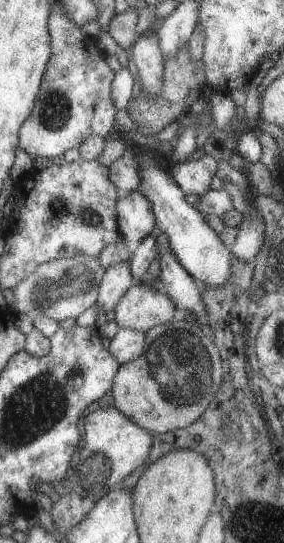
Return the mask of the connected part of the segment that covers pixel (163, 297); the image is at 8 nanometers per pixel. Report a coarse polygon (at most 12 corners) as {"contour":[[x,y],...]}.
{"contour":[[146,283],[114,308],[120,328],[146,334],[171,321],[175,303]]}

